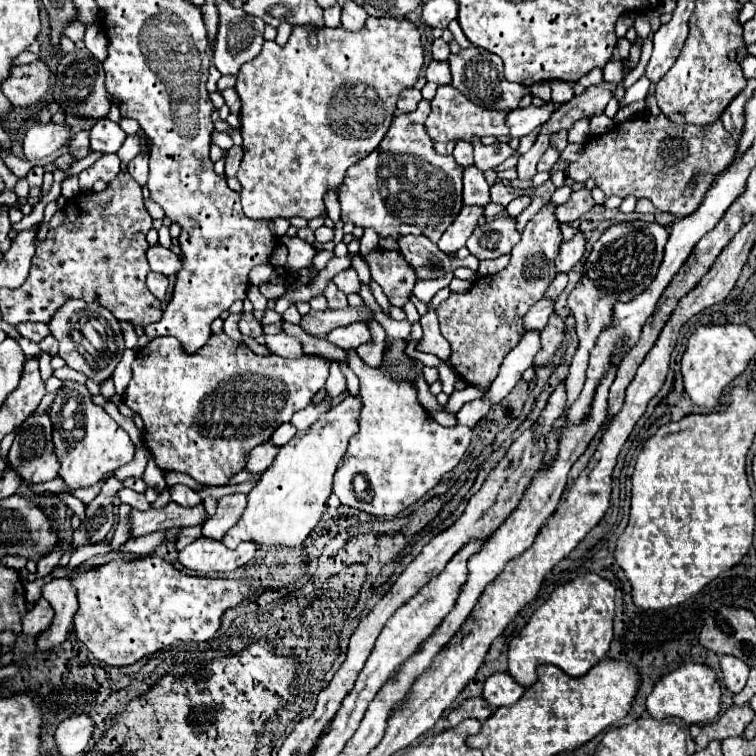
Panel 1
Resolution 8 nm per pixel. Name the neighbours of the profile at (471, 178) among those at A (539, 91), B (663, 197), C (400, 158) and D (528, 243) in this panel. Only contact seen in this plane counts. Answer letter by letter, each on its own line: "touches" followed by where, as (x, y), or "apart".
A: apart
B: apart
C: touches (462, 187)
D: apart

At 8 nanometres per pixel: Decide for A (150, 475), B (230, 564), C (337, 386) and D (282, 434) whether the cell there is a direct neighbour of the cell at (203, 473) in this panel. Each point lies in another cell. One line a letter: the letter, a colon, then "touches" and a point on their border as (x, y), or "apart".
A: touches (154, 460)
B: apart
C: touches (328, 375)
D: touches (277, 427)

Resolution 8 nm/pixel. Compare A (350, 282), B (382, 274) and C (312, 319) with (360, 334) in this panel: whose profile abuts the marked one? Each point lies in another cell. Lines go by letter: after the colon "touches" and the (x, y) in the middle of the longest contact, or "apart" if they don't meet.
A: apart
B: apart
C: touches (342, 326)

